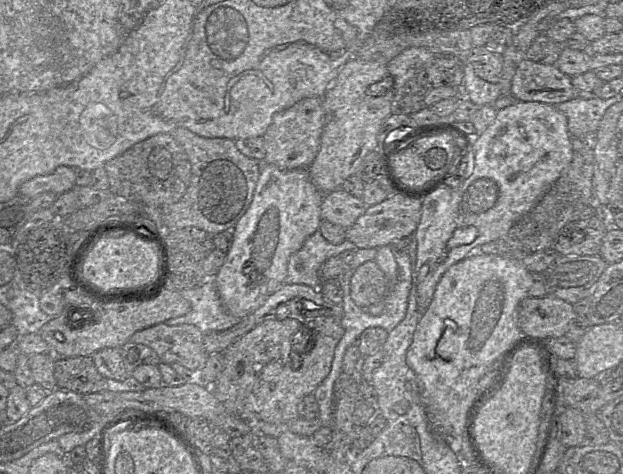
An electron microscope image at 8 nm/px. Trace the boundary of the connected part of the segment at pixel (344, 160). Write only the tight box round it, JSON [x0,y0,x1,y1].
[308,58,394,195]

